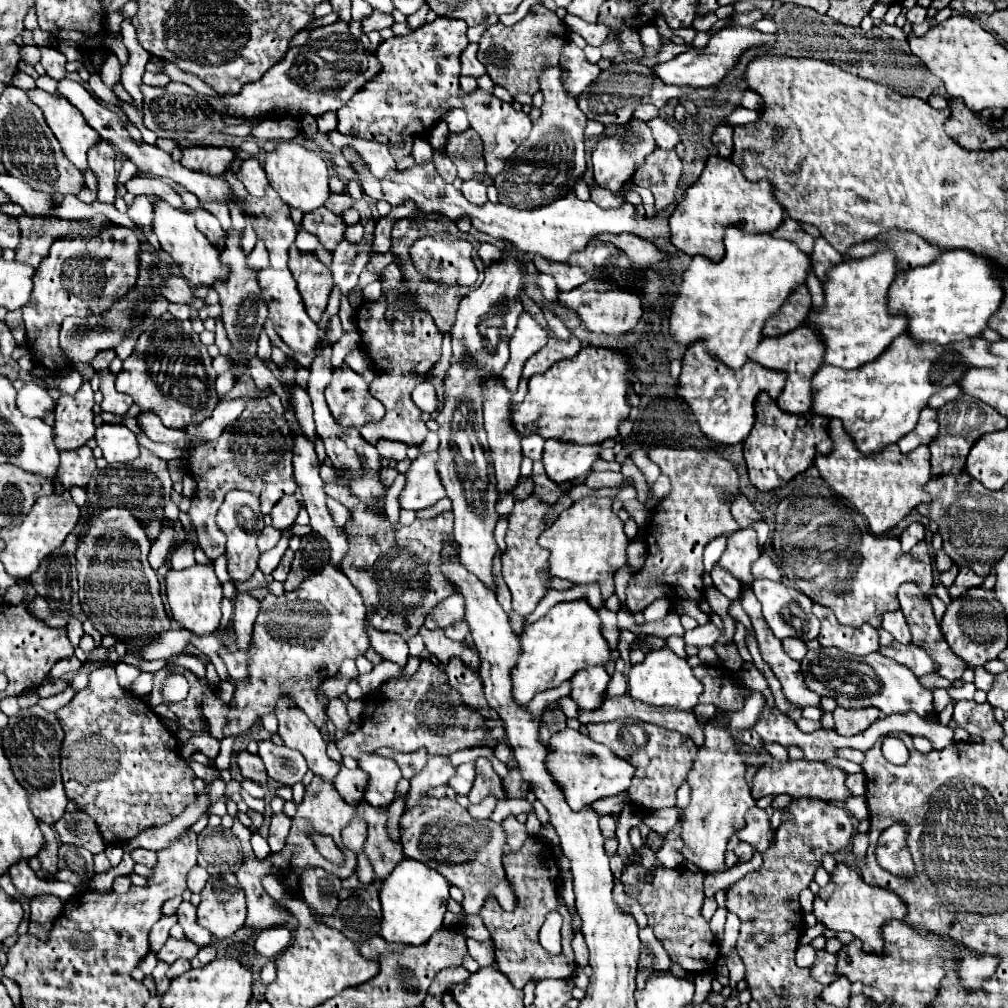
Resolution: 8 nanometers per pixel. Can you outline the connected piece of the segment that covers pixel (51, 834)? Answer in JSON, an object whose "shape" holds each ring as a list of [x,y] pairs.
{"shape":[[[38,821],[42,833],[44,833],[44,851],[38,853],[38,857],[32,857],[28,863],[32,865],[32,869],[36,871],[38,877],[46,877],[46,873],[54,875],[56,869],[58,869],[58,837],[56,837],[56,831],[52,825],[44,823],[44,821]]]}

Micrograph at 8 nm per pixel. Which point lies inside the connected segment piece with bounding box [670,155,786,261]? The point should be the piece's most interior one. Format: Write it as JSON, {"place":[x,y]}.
{"place":[722,196]}

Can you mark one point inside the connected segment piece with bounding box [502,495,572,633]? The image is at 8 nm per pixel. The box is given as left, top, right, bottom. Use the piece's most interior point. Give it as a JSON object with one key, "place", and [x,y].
{"place":[525,568]}

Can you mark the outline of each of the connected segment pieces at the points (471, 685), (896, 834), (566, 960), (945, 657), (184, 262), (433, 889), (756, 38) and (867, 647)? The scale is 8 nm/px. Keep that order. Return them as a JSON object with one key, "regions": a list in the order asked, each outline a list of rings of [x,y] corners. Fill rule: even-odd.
{"regions":[[[[452,657],[448,667],[446,667],[446,675],[448,675],[452,689],[456,689],[462,695],[462,701],[466,705],[472,705],[474,709],[478,709],[482,713],[482,717],[486,717],[490,721],[490,727],[504,723],[498,717],[498,713],[488,705],[484,691],[482,691],[482,685],[480,685],[480,673],[476,669],[468,667],[462,659]]],[[[896,823],[880,835],[876,847],[876,861],[880,867],[900,877],[912,877],[912,873],[916,873],[906,839],[908,829],[902,823]]],[[[528,839],[528,845],[524,845],[518,851],[512,851],[510,855],[504,855],[504,871],[506,871],[506,881],[510,883],[514,895],[518,897],[516,909],[504,911],[498,901],[484,901],[484,907],[480,909],[480,917],[484,919],[484,925],[492,933],[492,939],[496,945],[498,969],[518,989],[522,989],[530,979],[534,981],[570,979],[578,965],[574,957],[570,957],[570,913],[554,893],[554,875],[558,875],[554,853],[544,849],[544,845],[538,839]],[[551,911],[557,911],[564,917],[562,953],[558,957],[552,957],[538,941],[538,929],[544,923],[546,913]]],[[[904,583],[898,589],[898,599],[900,599],[900,609],[904,611],[906,621],[910,625],[910,631],[912,631],[912,643],[928,651],[928,655],[932,657],[932,661],[938,665],[936,667],[936,673],[940,677],[944,677],[948,681],[960,679],[962,673],[964,673],[964,669],[966,669],[966,665],[964,665],[964,661],[960,661],[960,657],[956,657],[952,653],[952,649],[944,641],[944,635],[942,635],[940,625],[938,625],[938,621],[934,617],[934,609],[932,609],[932,603],[930,603],[928,595],[922,595],[922,589],[920,589],[918,583]]],[[[154,197],[154,233],[162,249],[172,257],[172,261],[180,267],[182,277],[188,279],[192,285],[212,285],[216,279],[224,279],[228,275],[228,267],[220,263],[218,249],[206,239],[204,233],[196,229],[194,215],[184,209],[176,209],[166,201]]],[[[404,859],[396,869],[382,881],[380,889],[380,903],[382,903],[382,929],[380,935],[386,941],[408,943],[408,945],[422,945],[436,933],[444,923],[446,897],[450,883],[444,875],[436,873],[428,865],[420,865],[420,861]]],[[[724,27],[720,29],[710,41],[706,47],[702,49],[690,49],[686,53],[680,53],[676,55],[674,59],[666,61],[666,63],[658,63],[652,67],[654,75],[666,83],[666,85],[688,85],[688,87],[712,87],[716,85],[720,79],[724,79],[726,71],[736,63],[736,59],[740,57],[742,51],[750,49],[750,47],[756,47],[756,45],[762,45],[762,43],[772,43],[772,35],[766,35],[766,33],[760,33],[752,27]]],[[[816,605],[816,617],[822,623],[822,629],[818,635],[818,641],[822,647],[834,645],[854,655],[868,655],[880,647],[878,631],[870,625],[864,625],[864,627],[842,625],[828,607],[820,607],[820,605]]]]}

